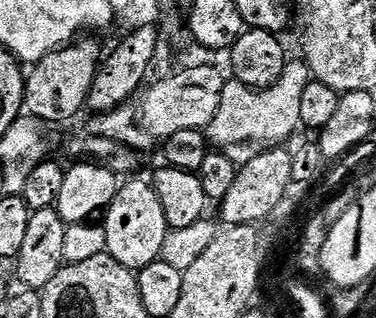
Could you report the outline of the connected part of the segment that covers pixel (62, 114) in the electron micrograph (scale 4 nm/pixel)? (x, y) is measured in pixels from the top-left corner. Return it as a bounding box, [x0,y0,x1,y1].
[24,41,102,123]

